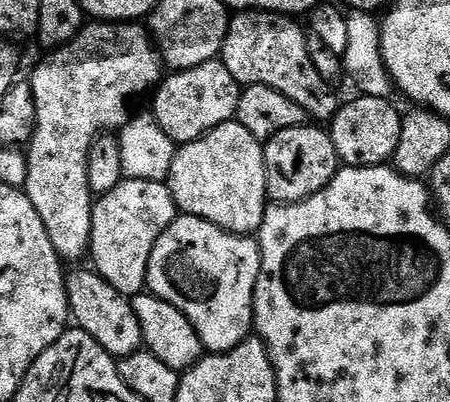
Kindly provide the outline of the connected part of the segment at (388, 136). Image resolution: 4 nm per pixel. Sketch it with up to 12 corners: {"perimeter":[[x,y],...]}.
{"perimeter":[[364,94],[333,116],[346,168],[379,168],[399,152],[397,112]]}

